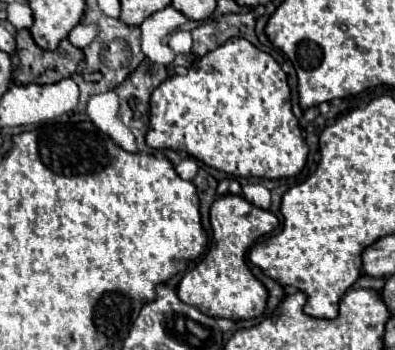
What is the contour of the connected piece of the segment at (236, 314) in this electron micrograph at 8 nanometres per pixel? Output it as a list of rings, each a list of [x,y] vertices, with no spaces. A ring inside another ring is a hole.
[[[225,194],[217,198],[209,212],[211,218],[211,246],[203,260],[183,276],[177,288],[177,296],[203,314],[213,318],[231,318],[231,320],[251,320],[263,314],[267,304],[265,286],[251,274],[245,264],[247,250],[265,234],[273,232],[279,220],[263,208],[249,204],[243,196]]]

